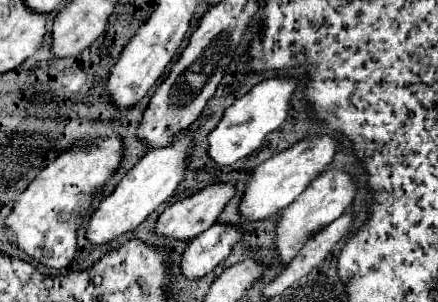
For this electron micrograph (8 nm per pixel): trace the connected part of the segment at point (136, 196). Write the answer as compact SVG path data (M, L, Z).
M190 130L180 132L174 138L174 144L170 148L150 150L132 170L126 172L126 176L120 180L116 190L98 204L98 208L94 210L94 214L88 220L86 240L92 246L108 244L108 242L116 240L118 236L136 230L162 202L166 202L172 196L176 186L184 178L184 168L188 162L186 158L190 154L190 144L192 144L190 136L192 136Z

